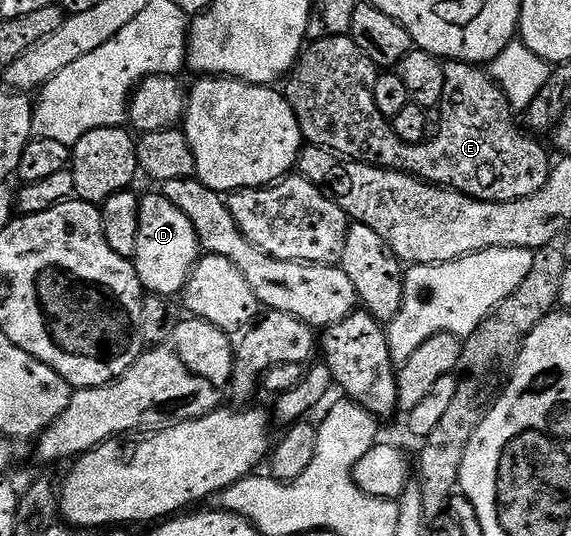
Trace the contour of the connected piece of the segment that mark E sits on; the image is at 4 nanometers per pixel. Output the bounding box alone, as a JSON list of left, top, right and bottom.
[283,35,551,200]

